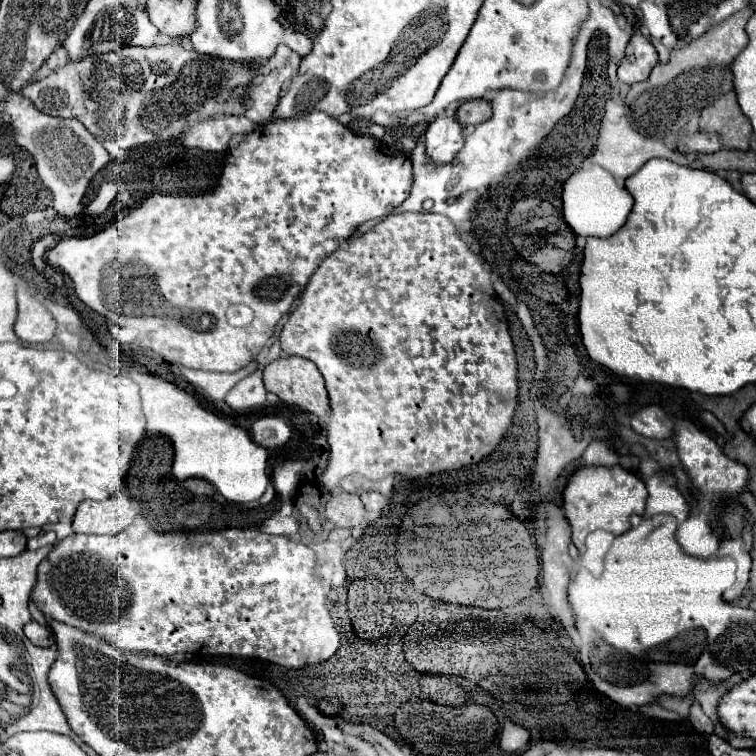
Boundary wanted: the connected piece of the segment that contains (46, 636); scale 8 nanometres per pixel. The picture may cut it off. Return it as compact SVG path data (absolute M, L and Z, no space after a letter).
M29 621L29 623L25 625L25 635L27 635L27 639L29 639L33 645L37 645L37 647L51 647L51 645L55 643L53 633L51 633L49 629L33 623L33 621Z

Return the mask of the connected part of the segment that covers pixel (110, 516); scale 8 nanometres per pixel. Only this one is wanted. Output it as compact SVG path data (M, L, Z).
M119 491L105 501L83 501L73 517L73 531L115 535L129 527L135 515L131 497Z

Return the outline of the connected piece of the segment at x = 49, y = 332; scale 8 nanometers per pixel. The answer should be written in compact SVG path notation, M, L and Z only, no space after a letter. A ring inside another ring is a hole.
M19 297L19 315L15 333L25 343L47 343L55 335L57 323L47 315L49 311L33 297Z

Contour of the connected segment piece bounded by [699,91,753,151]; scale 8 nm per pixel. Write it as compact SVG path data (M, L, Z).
M729 91L721 95L713 105L707 105L701 113L699 129L703 131L717 131L721 133L721 141L725 147L733 149L749 149L751 139L751 123L749 119L739 111L737 95L735 91Z

